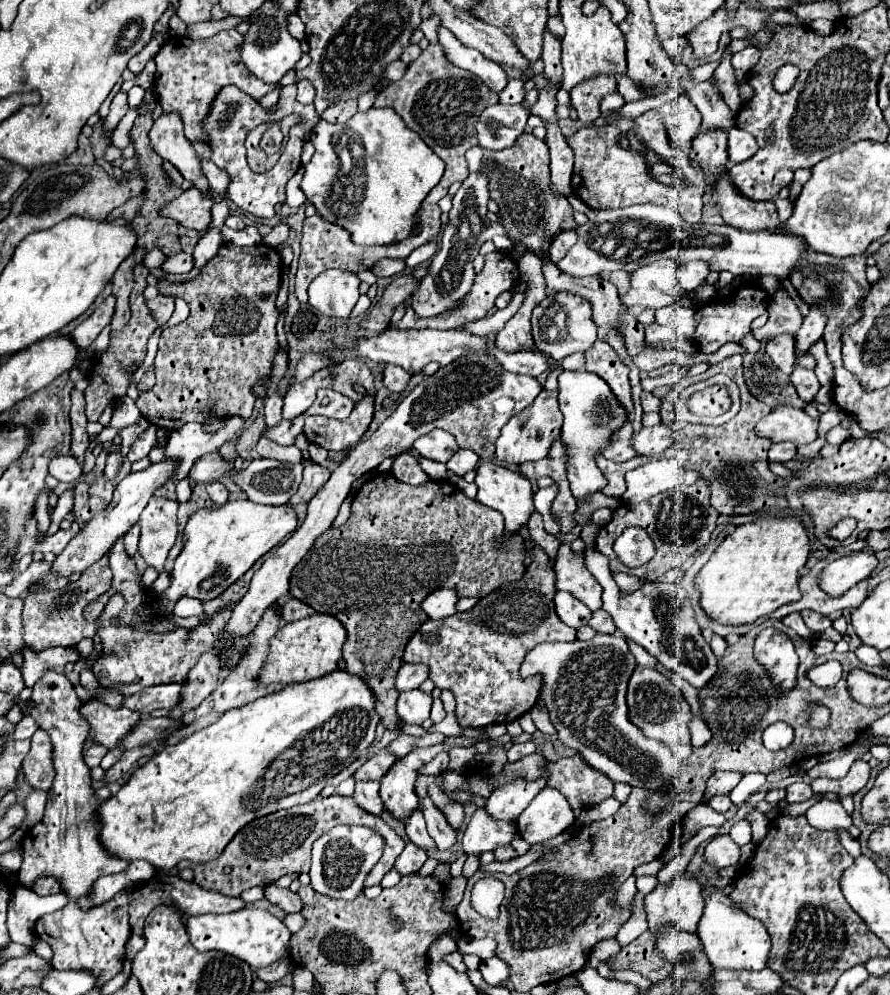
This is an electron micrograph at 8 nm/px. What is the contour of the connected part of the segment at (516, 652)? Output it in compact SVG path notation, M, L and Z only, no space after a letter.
M533 545L533 563L521 581L505 583L491 595L479 599L479 603L465 613L457 613L443 621L425 621L409 639L403 651L403 663L425 663L431 673L429 679L437 689L449 689L457 701L457 721L461 727L487 727L493 723L511 723L523 713L535 707L539 697L539 677L519 679L519 663L523 655L545 641L575 641L575 629L567 627L551 607L551 595L555 595L555 571L547 553Z

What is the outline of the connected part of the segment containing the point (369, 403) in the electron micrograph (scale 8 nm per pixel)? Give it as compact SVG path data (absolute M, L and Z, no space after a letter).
M367 395L355 405L353 413L345 421L329 417L307 417L305 435L311 443L327 451L347 451L361 441L373 419L373 399Z

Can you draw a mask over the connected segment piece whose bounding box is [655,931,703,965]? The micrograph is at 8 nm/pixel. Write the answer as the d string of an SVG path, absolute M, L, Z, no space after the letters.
M663 931L663 935L655 935L657 943L655 947L659 947L661 955L671 963L675 965L679 955L683 951L695 951L695 947L703 947L699 943L699 937L697 935L683 935L681 931Z

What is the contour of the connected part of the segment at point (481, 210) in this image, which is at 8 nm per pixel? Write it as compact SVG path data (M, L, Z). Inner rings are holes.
M469 173L463 181L461 189L453 197L453 209L449 213L449 223L441 235L441 249L435 253L431 263L427 265L427 275L419 281L417 291L411 295L411 307L417 317L435 317L445 311L457 309L463 297L471 291L475 269L473 259L479 253L479 247L493 239L495 235L503 235L505 229L499 223L491 223L487 219L487 201L489 201L489 179L483 173Z

